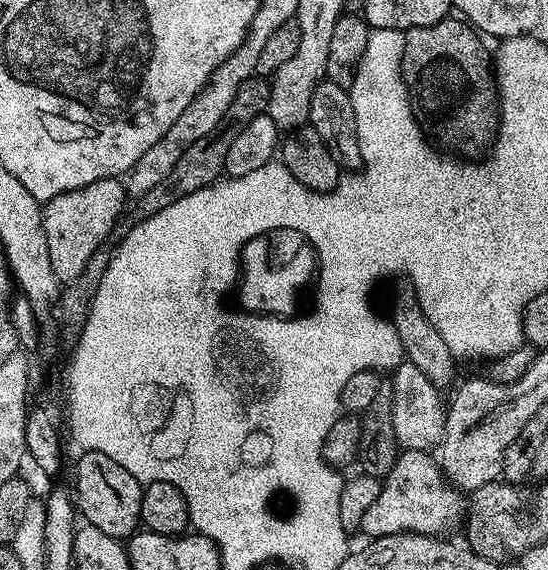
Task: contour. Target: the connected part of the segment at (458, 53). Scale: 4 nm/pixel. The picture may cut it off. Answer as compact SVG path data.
M448 16L437 24L405 33L401 68L411 108L422 129L436 143L443 142L444 151L459 156L482 155L494 143L499 129L493 58L482 41L479 31L459 16Z

